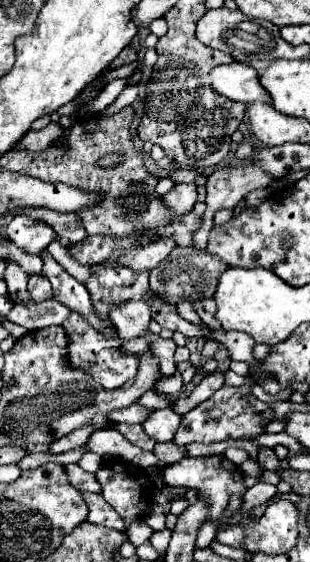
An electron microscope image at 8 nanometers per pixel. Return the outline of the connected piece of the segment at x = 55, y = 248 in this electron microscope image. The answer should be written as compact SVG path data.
M57 239L47 247L47 253L49 253L71 277L75 277L79 283L85 285L85 283L89 281L89 277L91 277L91 265L79 263L79 261L69 253L69 249L63 247Z

